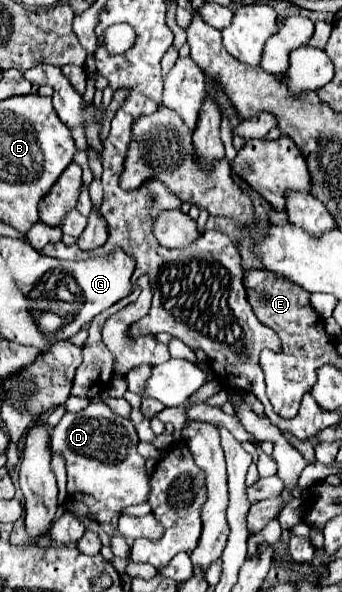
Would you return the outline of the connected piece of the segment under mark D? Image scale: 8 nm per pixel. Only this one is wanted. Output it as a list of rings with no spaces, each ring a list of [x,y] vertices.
[[[91,401],[79,413],[65,413],[51,433],[51,449],[61,455],[67,465],[67,495],[85,503],[91,519],[97,523],[109,523],[113,517],[123,515],[131,505],[145,503],[151,493],[151,477],[145,469],[145,459],[137,451],[139,437],[133,423],[127,417],[115,415],[105,401]]]

